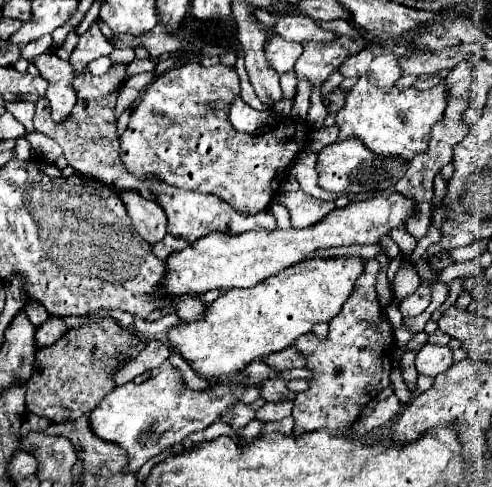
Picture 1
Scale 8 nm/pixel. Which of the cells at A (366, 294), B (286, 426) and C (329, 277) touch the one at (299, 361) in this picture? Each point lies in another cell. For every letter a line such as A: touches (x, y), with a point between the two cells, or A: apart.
A: touches (301, 353)
B: apart
C: touches (279, 350)

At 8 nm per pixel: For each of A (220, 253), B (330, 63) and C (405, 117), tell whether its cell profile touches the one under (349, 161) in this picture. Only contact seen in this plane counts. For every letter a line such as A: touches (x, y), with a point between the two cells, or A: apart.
A: touches (372, 195)
B: apart
C: touches (371, 149)

